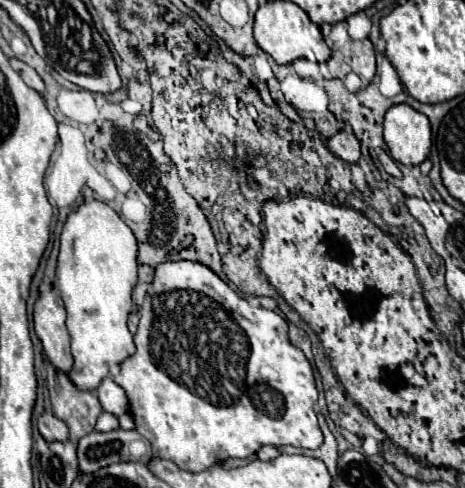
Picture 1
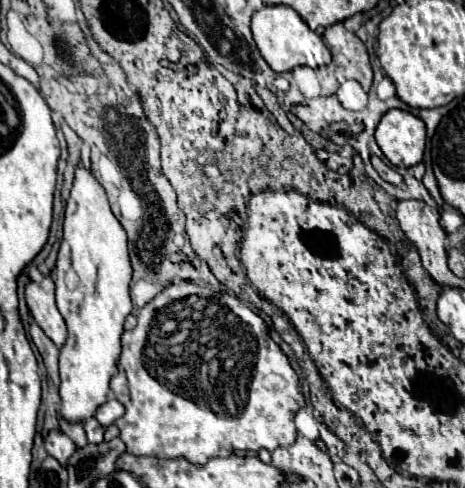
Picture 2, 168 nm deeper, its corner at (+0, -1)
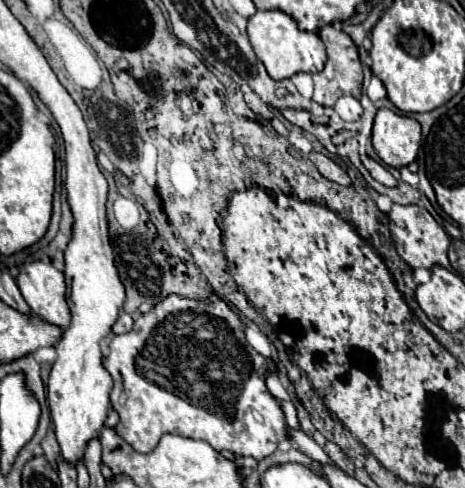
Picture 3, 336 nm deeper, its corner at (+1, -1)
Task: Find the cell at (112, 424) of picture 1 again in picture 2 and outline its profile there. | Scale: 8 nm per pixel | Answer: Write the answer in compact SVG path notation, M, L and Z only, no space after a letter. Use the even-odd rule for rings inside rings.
M90 418L90 420L84 424L84 432L86 432L90 444L100 444L102 438L104 438L104 428L98 424L96 418Z

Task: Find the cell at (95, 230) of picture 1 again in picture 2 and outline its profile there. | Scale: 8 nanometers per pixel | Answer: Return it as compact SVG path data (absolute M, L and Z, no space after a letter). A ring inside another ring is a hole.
M82 162L74 172L74 184L66 202L64 238L52 278L56 282L56 304L68 326L68 338L60 348L60 418L84 424L110 394L110 378L122 352L122 324L132 312L128 294L132 266L126 232L110 210L106 190Z

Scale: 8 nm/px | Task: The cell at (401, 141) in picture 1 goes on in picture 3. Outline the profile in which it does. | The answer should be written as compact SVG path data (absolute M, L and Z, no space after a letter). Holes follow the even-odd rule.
M381 108L373 124L373 146L387 166L409 166L421 146L421 124L407 114Z

